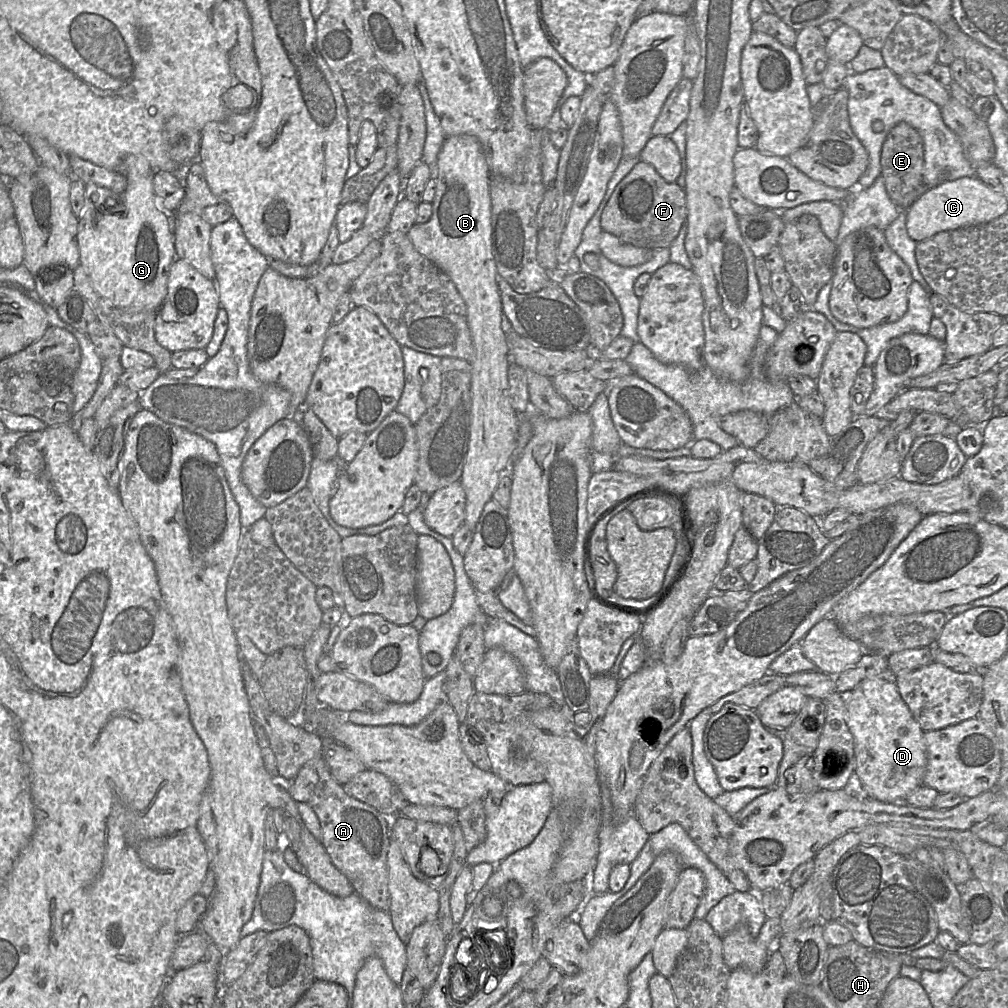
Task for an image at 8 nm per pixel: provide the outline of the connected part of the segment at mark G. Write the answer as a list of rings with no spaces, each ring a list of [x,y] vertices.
[[[130,154],[124,159],[124,175],[127,188],[122,193],[85,184],[84,211],[78,220],[77,244],[80,264],[86,269],[97,293],[116,308],[131,311],[158,311],[167,295],[170,267],[175,258],[172,216],[158,204],[153,188],[154,170],[141,154]]]

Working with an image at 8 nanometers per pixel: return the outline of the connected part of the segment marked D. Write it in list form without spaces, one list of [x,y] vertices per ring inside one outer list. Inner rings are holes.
[[[889,671],[885,675],[866,679],[846,695],[847,724],[854,738],[856,759],[855,779],[848,789],[853,793],[864,793],[883,803],[904,802],[911,792],[923,785],[927,765],[925,732],[903,700],[895,677]]]

